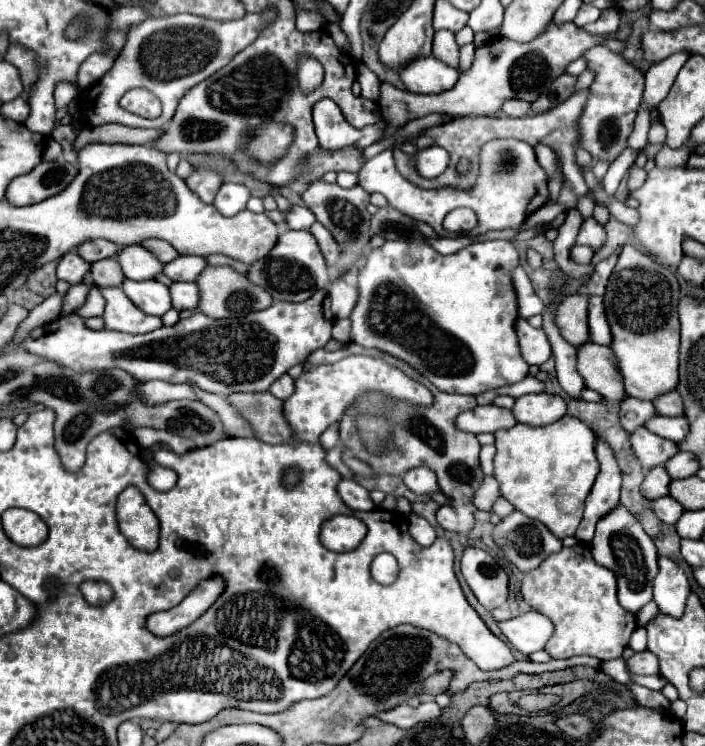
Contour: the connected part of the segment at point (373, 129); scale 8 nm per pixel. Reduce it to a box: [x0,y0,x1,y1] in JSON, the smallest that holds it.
[313,98,385,150]

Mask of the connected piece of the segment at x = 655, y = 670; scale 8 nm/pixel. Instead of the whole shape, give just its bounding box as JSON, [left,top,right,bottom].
[626,650,659,675]

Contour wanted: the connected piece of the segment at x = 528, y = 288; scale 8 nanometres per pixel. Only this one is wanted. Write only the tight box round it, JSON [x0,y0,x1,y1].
[513,268,545,318]

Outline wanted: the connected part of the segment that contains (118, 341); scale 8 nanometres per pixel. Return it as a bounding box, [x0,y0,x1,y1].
[23,290,335,396]

